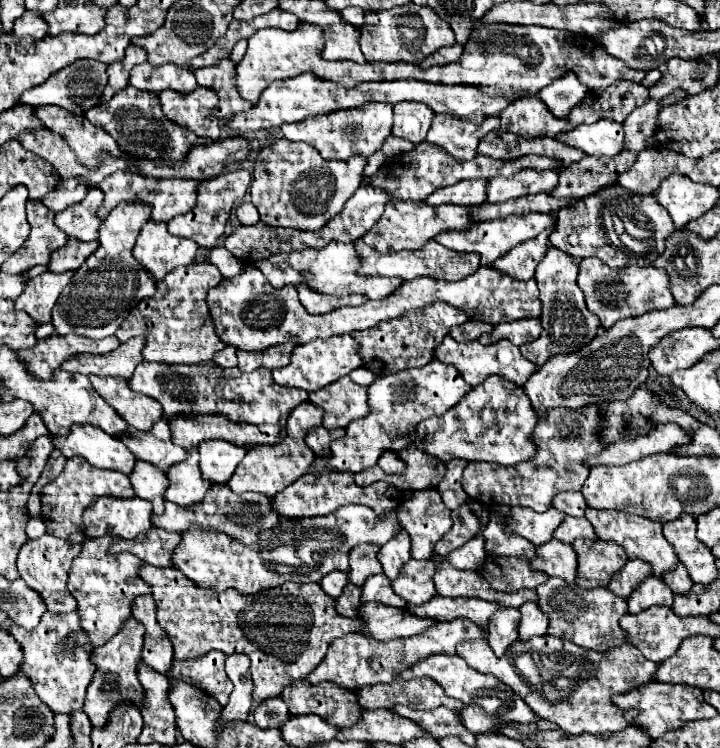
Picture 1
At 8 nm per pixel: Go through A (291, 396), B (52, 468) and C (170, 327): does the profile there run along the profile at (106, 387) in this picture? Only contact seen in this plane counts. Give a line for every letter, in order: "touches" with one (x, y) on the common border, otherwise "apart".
A: touches (147, 395)
B: apart
C: apart

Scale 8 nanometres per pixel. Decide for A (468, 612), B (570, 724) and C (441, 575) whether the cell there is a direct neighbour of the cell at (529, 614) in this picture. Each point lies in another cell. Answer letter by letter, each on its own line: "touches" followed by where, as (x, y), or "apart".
A: apart
B: touches (532, 637)
C: touches (527, 601)

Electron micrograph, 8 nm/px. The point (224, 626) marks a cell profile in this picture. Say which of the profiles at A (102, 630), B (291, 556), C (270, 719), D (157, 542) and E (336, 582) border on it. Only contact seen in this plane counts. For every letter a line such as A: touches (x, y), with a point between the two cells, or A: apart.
A: touches (143, 579)
B: touches (236, 589)
C: touches (269, 698)
D: touches (156, 566)
E: touches (325, 591)

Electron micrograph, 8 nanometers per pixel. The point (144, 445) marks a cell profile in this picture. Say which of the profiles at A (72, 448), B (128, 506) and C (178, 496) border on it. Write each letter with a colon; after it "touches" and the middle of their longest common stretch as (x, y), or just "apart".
A: touches (125, 445)
B: apart
C: touches (177, 461)

